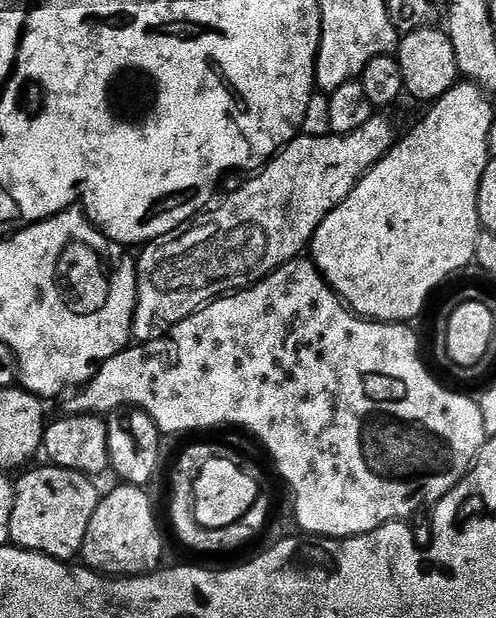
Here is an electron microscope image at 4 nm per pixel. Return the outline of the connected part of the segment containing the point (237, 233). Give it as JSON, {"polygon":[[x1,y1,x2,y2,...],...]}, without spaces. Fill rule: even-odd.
{"polygon":[[381,116,367,120,363,128,355,128,355,132,350,134,330,133,324,138,298,136,264,169,254,173,250,177,254,178,241,190,235,191,210,218,202,217,189,228,191,230,186,229,170,240,146,245,140,251,141,258,139,254,136,259,137,307,133,313,133,338,138,343,164,338,172,326,204,308,214,298,246,290,248,286,262,282,292,258,302,257,321,221,357,187,358,181,394,145,393,126]]}

